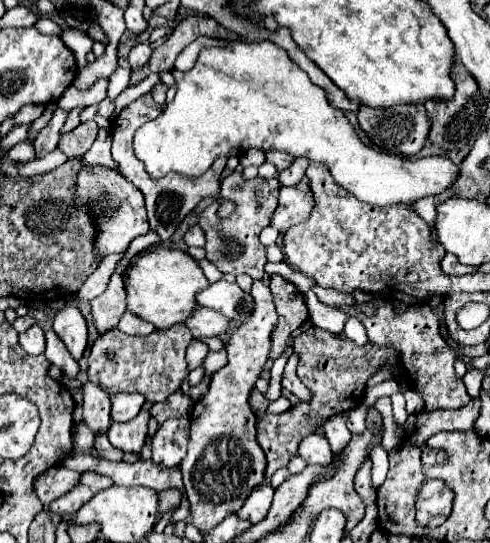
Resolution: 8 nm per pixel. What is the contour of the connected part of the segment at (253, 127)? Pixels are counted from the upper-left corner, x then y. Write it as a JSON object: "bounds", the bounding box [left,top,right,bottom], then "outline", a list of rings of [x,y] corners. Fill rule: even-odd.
{"bounds":[135,40,459,206],"outline":[[[269,40],[261,42],[229,42],[225,48],[205,48],[199,54],[195,68],[189,72],[173,72],[177,82],[177,94],[171,104],[163,108],[163,114],[147,122],[135,132],[135,154],[145,164],[151,178],[163,178],[167,172],[179,172],[183,176],[201,176],[219,156],[241,156],[249,148],[275,148],[293,156],[305,156],[309,160],[325,164],[335,182],[349,190],[361,202],[373,206],[411,204],[425,196],[437,196],[447,192],[459,178],[459,166],[445,156],[409,160],[395,154],[377,152],[365,146],[345,114],[333,108],[325,92],[317,88],[309,76],[289,60],[283,48]]]}

